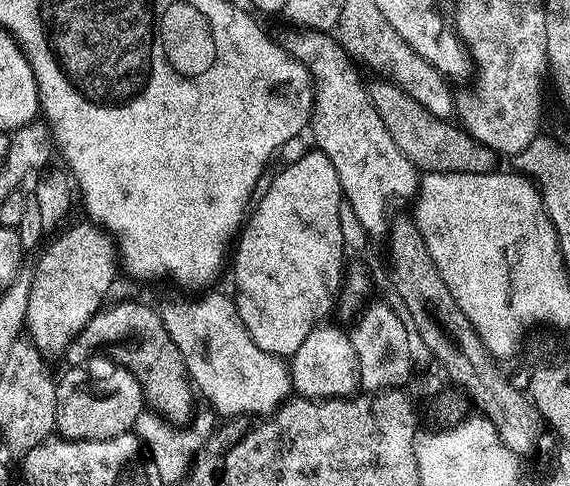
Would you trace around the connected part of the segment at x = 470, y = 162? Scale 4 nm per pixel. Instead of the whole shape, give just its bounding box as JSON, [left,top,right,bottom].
[366,81,496,175]

